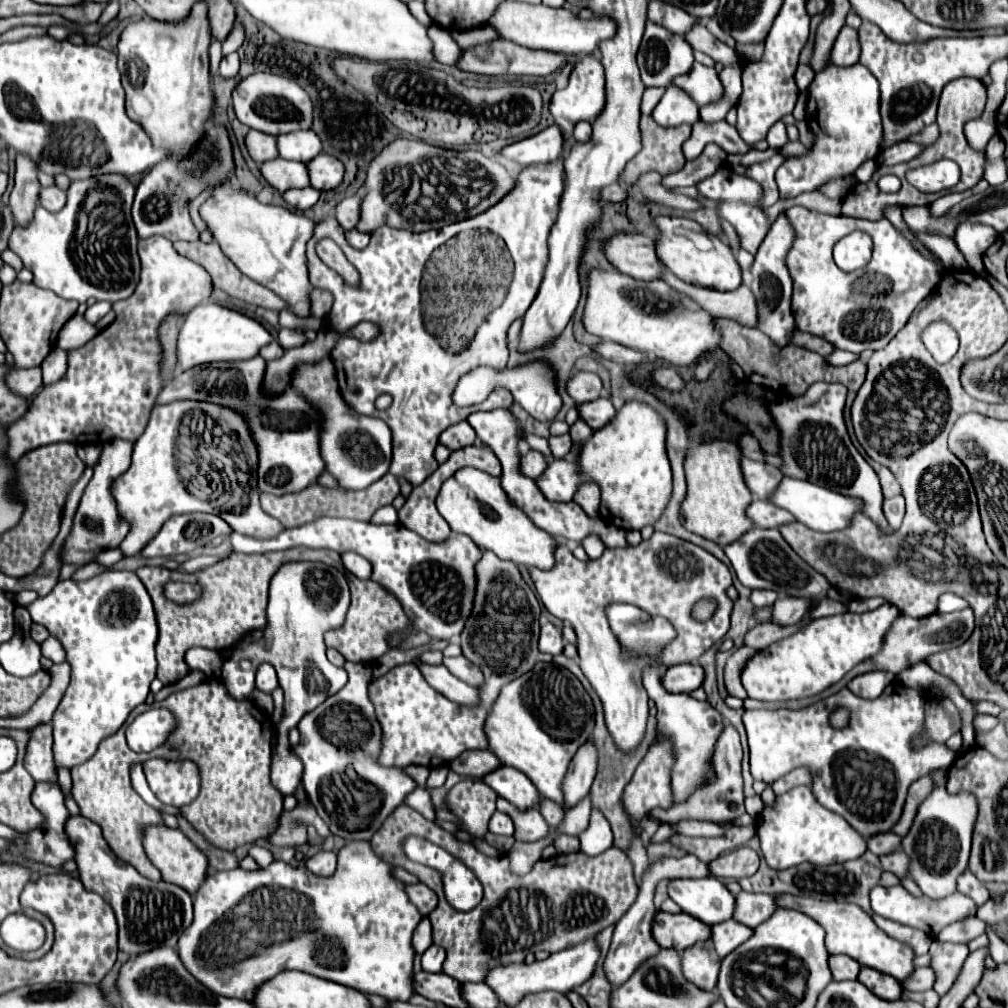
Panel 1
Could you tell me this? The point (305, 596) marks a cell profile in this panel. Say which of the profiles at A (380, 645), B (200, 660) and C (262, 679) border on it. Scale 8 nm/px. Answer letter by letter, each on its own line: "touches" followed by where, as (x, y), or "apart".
A: touches (345, 613)
B: touches (221, 668)
C: touches (274, 669)

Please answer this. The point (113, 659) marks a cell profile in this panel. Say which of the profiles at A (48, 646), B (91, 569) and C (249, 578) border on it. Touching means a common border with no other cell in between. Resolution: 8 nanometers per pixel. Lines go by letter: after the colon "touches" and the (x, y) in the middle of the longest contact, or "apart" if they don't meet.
A: touches (61, 645)
B: touches (88, 578)
C: touches (155, 618)

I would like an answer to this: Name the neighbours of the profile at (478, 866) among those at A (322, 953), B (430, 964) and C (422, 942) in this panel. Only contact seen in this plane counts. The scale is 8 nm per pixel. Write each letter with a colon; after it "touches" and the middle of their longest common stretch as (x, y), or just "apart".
A: touches (379, 855)
B: touches (444, 951)
C: touches (431, 928)

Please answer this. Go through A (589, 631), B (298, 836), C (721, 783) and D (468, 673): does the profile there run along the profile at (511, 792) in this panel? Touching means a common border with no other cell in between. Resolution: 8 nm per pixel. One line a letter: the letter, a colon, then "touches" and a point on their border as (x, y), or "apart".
A: apart
B: apart
C: apart
D: apart

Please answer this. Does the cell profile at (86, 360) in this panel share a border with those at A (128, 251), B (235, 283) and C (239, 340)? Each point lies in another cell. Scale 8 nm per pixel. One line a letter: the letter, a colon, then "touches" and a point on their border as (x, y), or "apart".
A: touches (127, 297)
B: touches (196, 263)
C: touches (194, 307)

